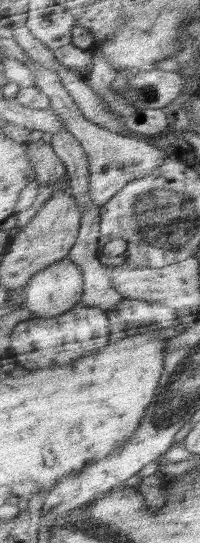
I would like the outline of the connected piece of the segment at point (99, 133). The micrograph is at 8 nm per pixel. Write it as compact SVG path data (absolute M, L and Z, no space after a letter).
M37 62L27 64L35 75L35 85L39 86L47 95L51 96L52 108L61 116L86 147L90 161L91 183L89 195L91 199L102 208L106 203L113 200L125 187L143 177L147 177L161 166L167 164L167 160L178 158L175 150L160 148L149 141L125 136L117 132L101 127L85 117L82 109L77 105L72 93L64 86L62 77L55 71L49 70Z

